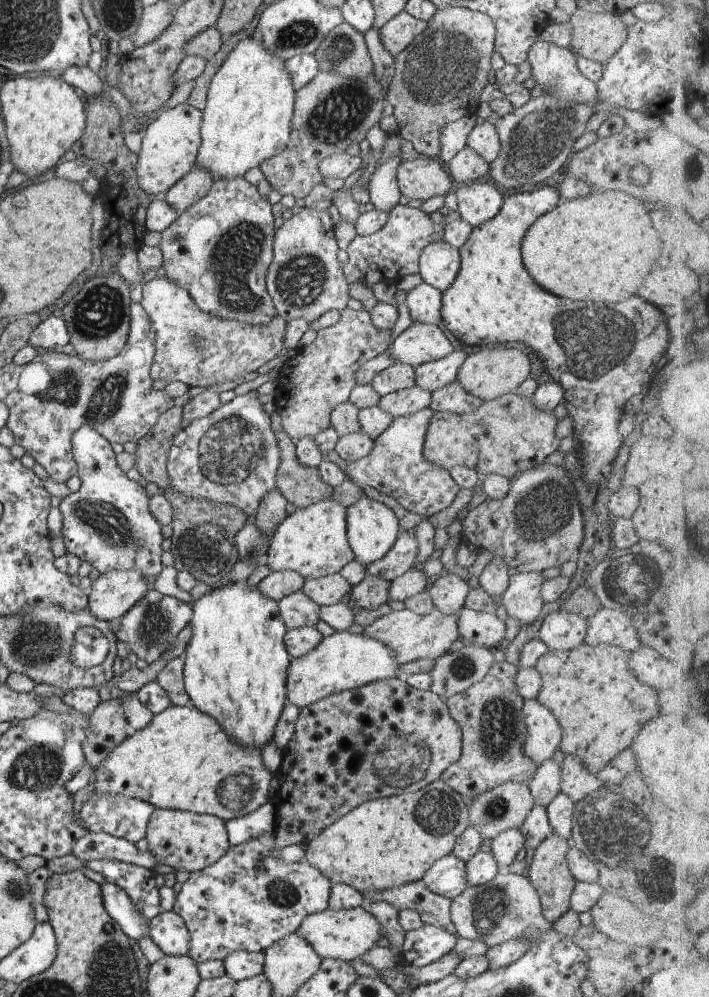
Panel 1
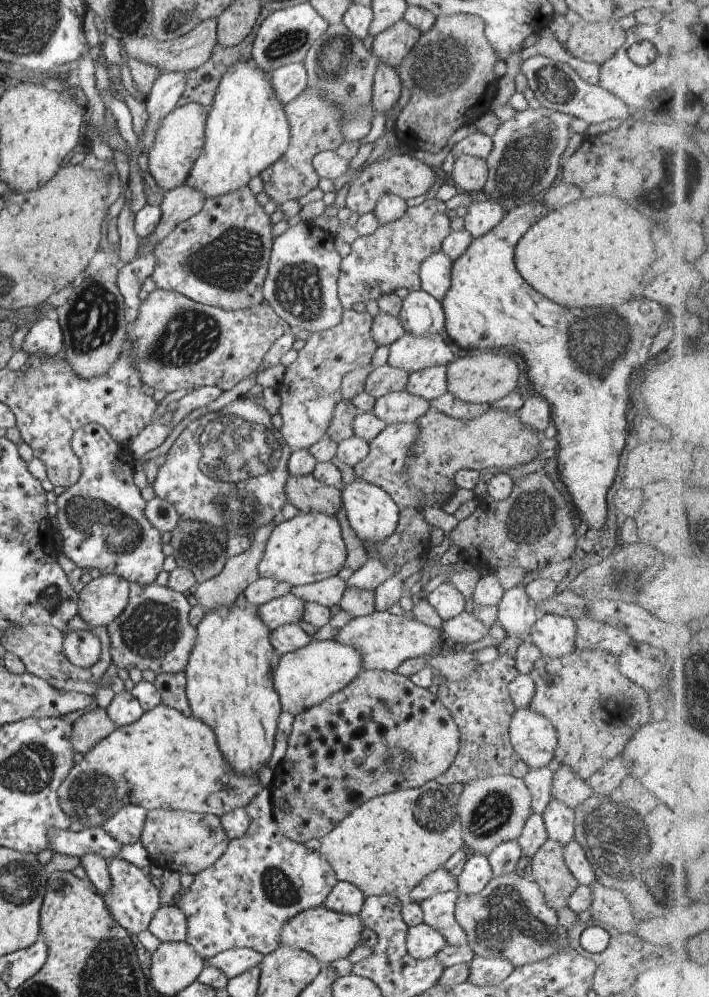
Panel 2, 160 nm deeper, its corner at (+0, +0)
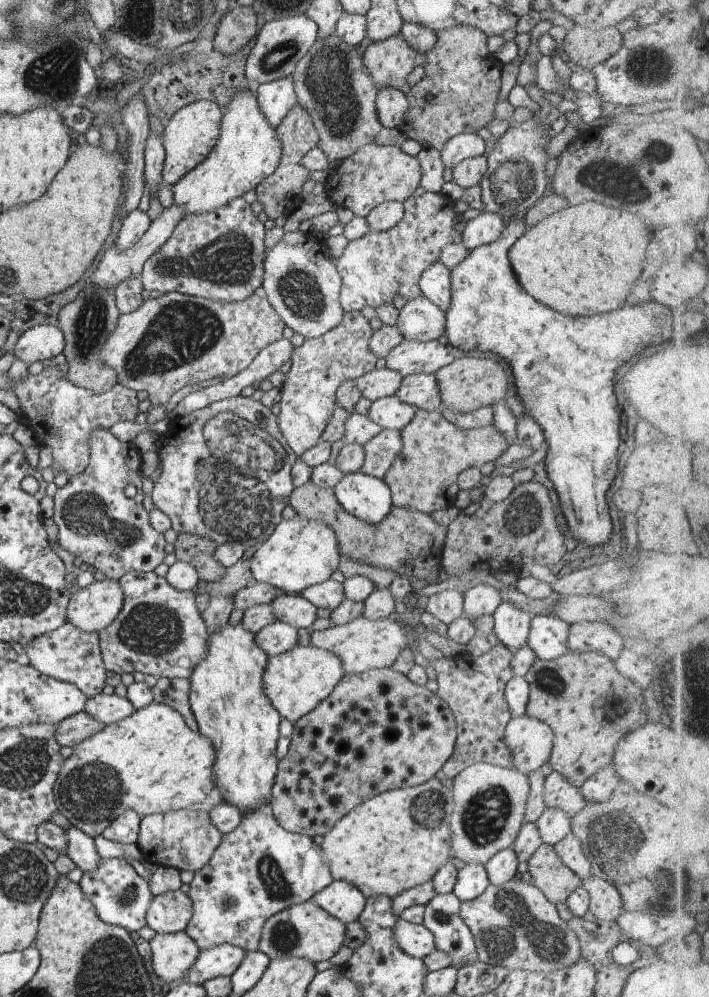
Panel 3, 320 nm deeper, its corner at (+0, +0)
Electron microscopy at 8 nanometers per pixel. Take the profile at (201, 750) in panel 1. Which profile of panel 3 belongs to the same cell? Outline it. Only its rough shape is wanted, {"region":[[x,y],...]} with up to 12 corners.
{"region":[[152,703],[73,746],[56,806],[116,816],[224,803],[215,750]]}

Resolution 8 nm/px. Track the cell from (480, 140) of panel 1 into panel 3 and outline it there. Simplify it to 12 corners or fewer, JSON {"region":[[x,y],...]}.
{"region":[[462,133],[441,150],[445,169],[484,154],[486,141],[476,133]]}

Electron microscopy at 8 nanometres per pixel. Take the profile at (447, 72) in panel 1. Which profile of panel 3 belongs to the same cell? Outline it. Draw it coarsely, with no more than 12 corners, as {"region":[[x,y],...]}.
{"region":[[476,27],[440,31],[398,129],[424,148],[494,117],[502,62]]}

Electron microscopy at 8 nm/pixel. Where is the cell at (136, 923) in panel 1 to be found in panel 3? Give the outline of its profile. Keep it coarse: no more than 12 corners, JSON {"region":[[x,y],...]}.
{"region":[[72,825],[65,853],[83,871],[102,857],[94,838]]}

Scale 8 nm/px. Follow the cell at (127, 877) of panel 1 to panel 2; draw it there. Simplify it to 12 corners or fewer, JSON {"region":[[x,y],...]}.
{"region":[[108,861],[111,885],[100,894],[128,934],[148,928],[161,905],[141,868]]}

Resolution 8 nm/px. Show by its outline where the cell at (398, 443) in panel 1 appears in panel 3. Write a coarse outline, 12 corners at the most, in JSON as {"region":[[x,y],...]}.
{"region":[[382,429],[363,444],[360,472],[383,479],[403,447]]}

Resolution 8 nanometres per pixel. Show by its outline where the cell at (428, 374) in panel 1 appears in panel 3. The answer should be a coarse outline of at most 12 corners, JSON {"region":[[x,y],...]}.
{"region":[[434,374],[403,377],[395,395],[427,411],[442,404]]}

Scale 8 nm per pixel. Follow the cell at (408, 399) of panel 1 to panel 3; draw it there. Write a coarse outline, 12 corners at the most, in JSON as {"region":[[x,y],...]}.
{"region":[[395,394],[371,402],[367,416],[401,431],[418,410]]}

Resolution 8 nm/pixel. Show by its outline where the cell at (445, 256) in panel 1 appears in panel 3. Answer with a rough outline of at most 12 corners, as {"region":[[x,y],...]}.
{"region":[[439,260],[420,277],[423,296],[446,312],[451,270]]}

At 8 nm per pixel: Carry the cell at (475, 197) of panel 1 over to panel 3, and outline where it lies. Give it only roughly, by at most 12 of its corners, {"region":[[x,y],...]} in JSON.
{"region":[[484,210],[458,238],[470,252],[500,238],[504,219]]}

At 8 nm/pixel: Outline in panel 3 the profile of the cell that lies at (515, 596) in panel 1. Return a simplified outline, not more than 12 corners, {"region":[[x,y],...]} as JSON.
{"region":[[514,604],[493,612],[493,633],[508,650],[527,646],[532,616]]}

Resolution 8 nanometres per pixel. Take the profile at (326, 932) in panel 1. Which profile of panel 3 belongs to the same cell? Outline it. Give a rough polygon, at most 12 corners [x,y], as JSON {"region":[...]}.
{"region":[[310,900],[272,915],[258,949],[316,963],[346,925]]}

